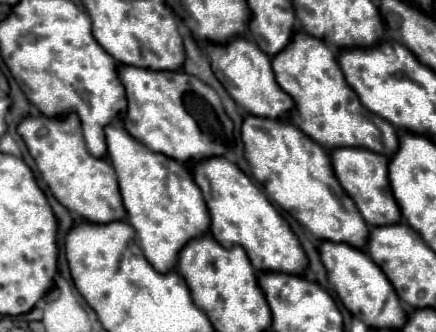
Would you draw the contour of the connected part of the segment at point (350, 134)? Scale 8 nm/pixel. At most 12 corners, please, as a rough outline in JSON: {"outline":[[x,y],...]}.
{"outline":[[301,31],[273,57],[293,123],[321,147],[389,159],[399,133],[361,105],[335,51]]}

